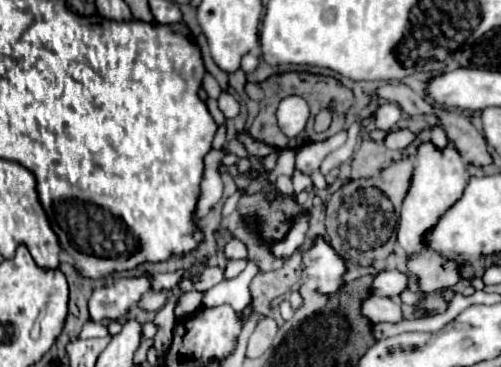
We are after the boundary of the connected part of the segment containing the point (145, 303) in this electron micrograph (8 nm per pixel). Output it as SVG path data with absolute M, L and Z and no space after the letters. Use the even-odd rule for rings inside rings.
M164 290L164 292L146 292L142 298L140 298L140 302L138 302L138 306L142 308L142 310L148 310L148 312L156 312L156 310L160 310L162 306L164 306L164 302L166 302L166 298L172 294L172 290Z

